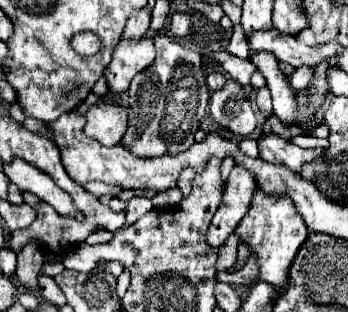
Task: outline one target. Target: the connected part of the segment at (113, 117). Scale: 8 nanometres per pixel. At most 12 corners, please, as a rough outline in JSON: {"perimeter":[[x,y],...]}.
{"perimeter":[[96,103],[84,133],[102,145],[118,145],[128,127],[128,109]]}

